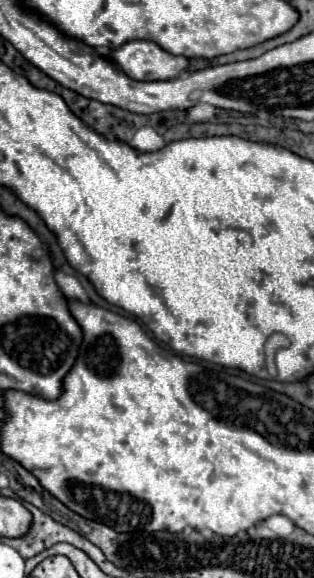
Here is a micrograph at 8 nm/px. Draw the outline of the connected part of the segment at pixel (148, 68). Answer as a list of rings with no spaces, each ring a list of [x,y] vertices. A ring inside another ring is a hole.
[[[130,40],[112,50],[110,58],[128,78],[146,82],[172,80],[188,66],[184,56],[174,56],[150,40]]]

